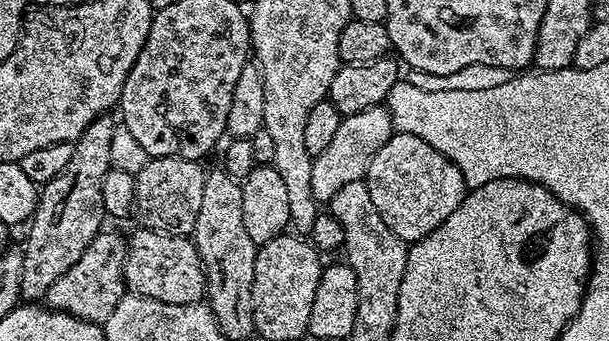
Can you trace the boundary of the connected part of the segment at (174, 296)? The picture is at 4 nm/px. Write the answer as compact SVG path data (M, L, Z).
M134 229L133 235L127 238L127 257L123 269L126 287L138 298L159 300L163 304L191 304L201 302L206 297L205 277L192 237L182 236L177 232L160 230Z

